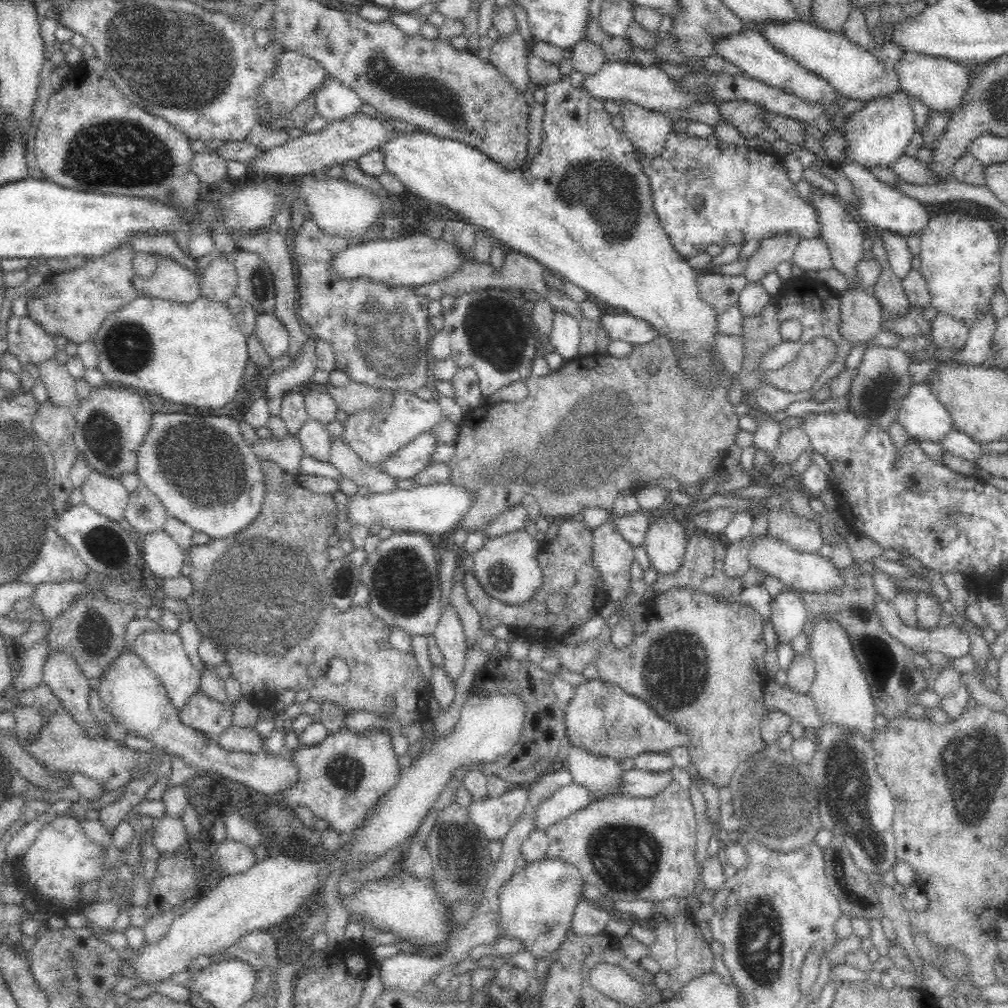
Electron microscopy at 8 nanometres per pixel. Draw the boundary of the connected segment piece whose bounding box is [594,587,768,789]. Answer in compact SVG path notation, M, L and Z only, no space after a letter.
M690 587L671 588L662 595L657 594L656 598L654 598L654 610L657 613L654 614L656 622L648 620L648 630L642 635L635 634L630 644L618 649L618 647L612 645L610 640L600 649L597 661L594 662L596 670L598 670L598 678L605 683L618 685L618 688L621 688L626 693L632 693L636 697L641 697L642 700L646 701L646 704L649 704L658 713L658 716L673 721L674 724L684 724L686 732L689 733L690 744L687 748L688 753L690 753L690 761L696 767L699 776L710 780L719 789L723 786L729 786L731 778L738 766L740 766L740 763L744 762L752 754L763 752L767 748L760 732L760 722L768 711L764 707L762 698L762 690L765 684L762 684L762 676L758 672L758 668L764 668L764 654L767 650L766 643L762 639L762 628L764 628L762 624L764 624L764 621L754 608L742 602L718 600L717 596Z

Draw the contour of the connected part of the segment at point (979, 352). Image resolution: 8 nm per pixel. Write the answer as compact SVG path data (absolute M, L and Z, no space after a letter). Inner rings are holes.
M991 310L980 313L969 328L965 345L946 363L982 365L991 358L991 341L994 340L997 318Z

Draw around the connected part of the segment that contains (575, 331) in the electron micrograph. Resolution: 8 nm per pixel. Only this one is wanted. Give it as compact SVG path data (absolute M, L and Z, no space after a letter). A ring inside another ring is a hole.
M555 311L549 338L556 354L562 356L564 363L579 356L579 342L581 332L578 321L564 311Z

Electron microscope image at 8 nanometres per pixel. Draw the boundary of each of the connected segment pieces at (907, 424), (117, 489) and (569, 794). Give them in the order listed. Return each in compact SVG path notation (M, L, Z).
M926 382L913 384L901 400L897 422L904 426L908 436L939 444L954 429L949 409L931 393Z
M91 469L86 484L80 490L81 497L84 498L83 504L91 510L115 522L125 518L130 494L120 480Z
M572 782L542 802L534 818L536 828L546 830L549 826L556 824L556 821L564 820L572 813L582 810L592 801L594 798L591 798L587 786L580 786Z

